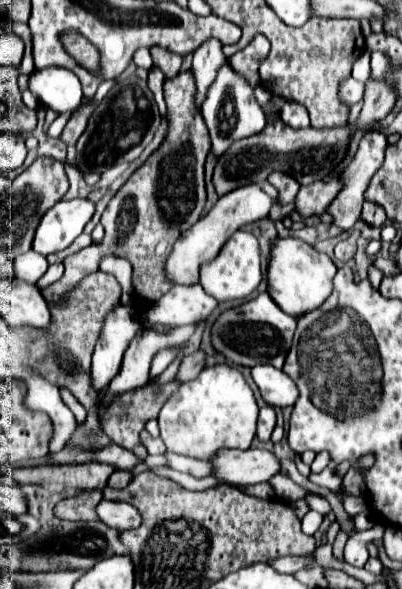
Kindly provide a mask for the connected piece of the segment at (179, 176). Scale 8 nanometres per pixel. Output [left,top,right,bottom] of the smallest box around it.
[42,72,210,304]

